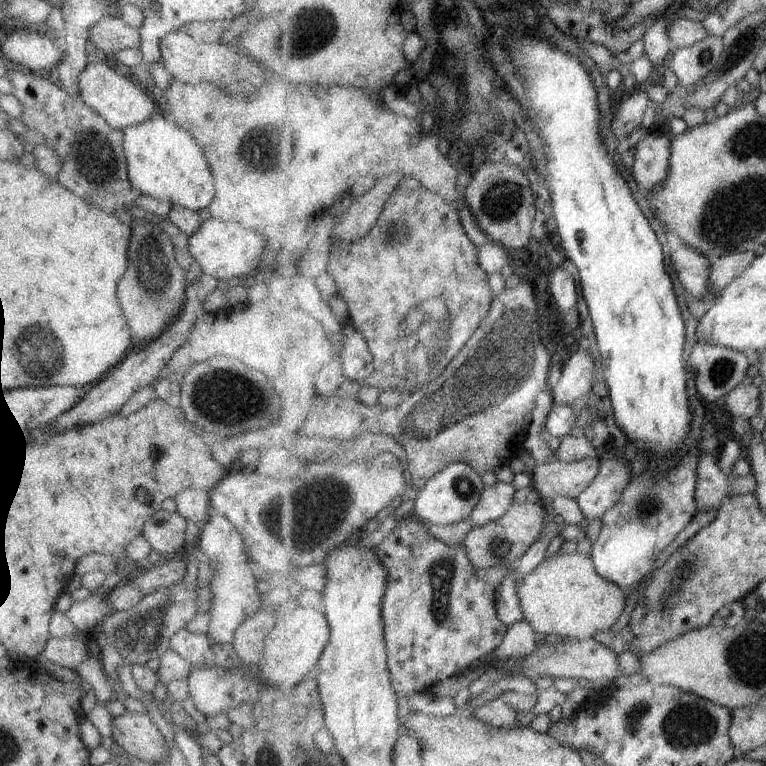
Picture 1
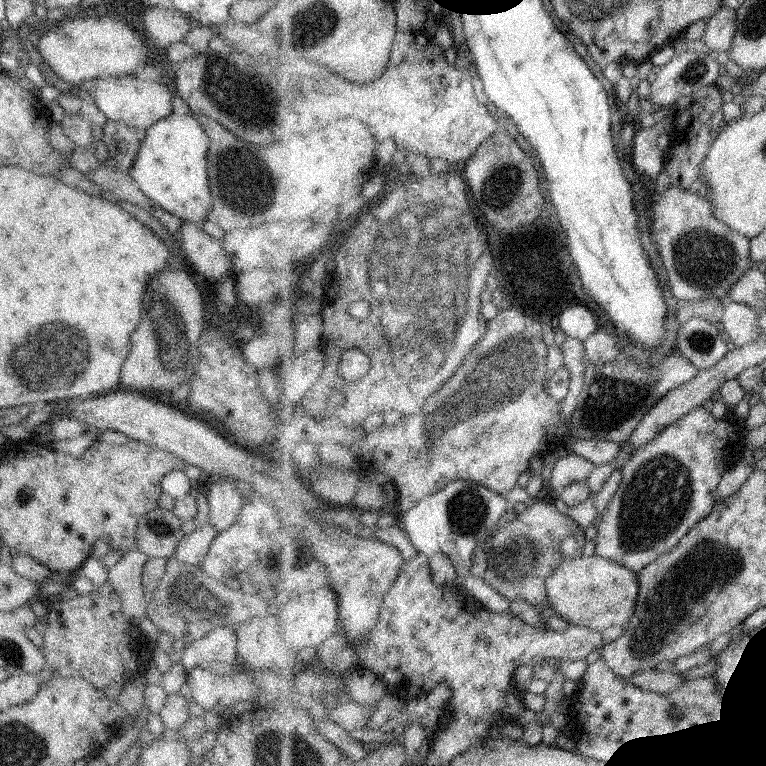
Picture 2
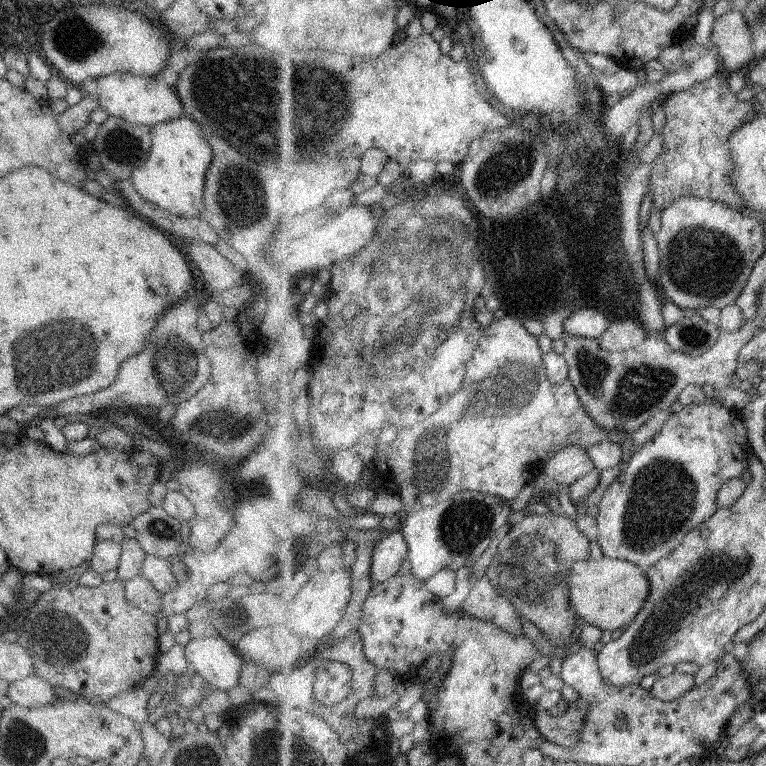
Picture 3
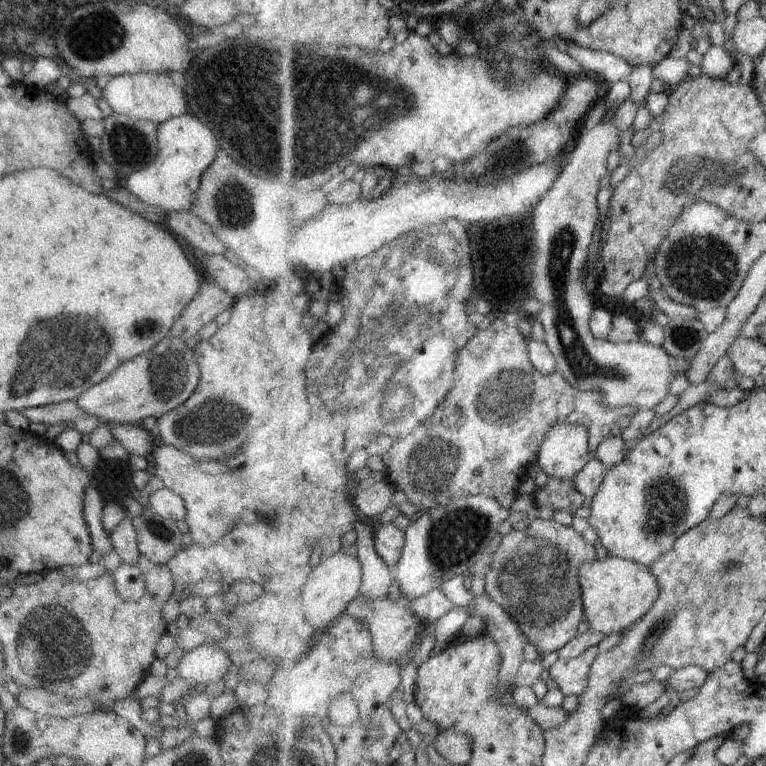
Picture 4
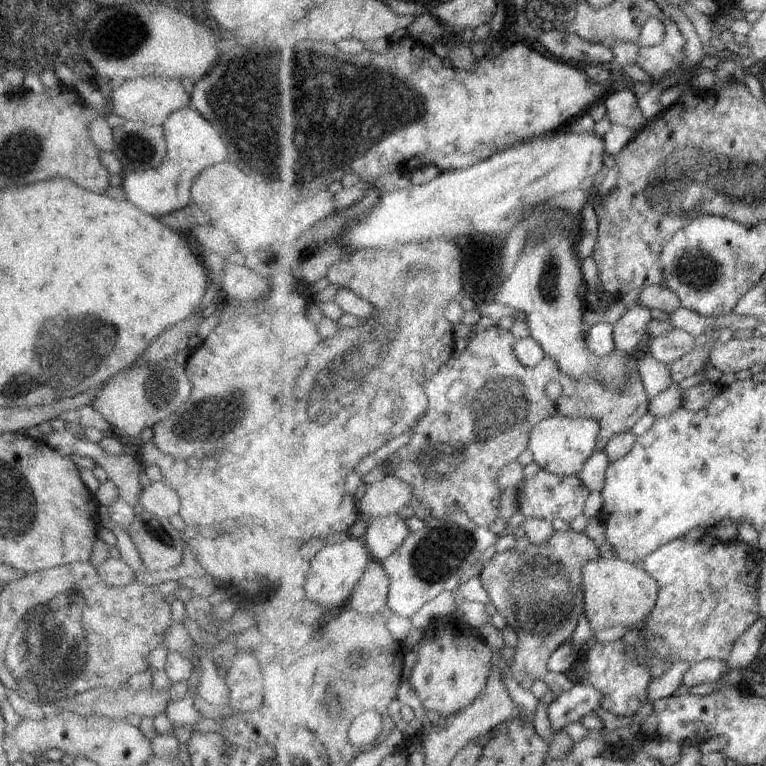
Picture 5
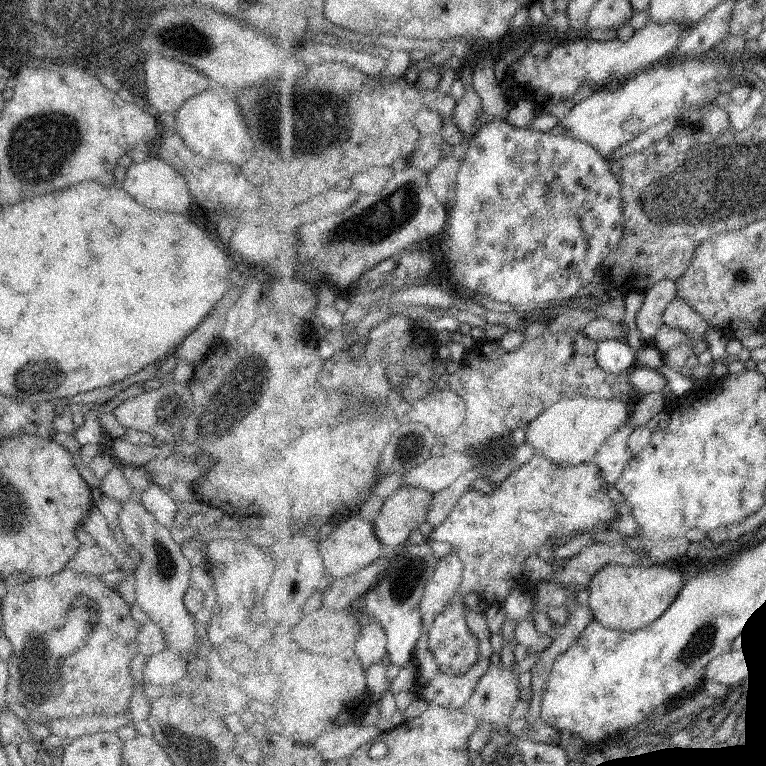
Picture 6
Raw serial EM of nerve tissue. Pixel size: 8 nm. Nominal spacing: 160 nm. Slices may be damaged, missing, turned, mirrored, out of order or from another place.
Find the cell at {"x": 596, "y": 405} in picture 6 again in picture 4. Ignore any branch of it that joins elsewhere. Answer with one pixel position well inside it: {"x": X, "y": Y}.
{"x": 567, "y": 450}

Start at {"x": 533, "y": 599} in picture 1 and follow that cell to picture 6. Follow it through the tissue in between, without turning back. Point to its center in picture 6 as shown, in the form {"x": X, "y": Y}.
{"x": 629, "y": 598}

